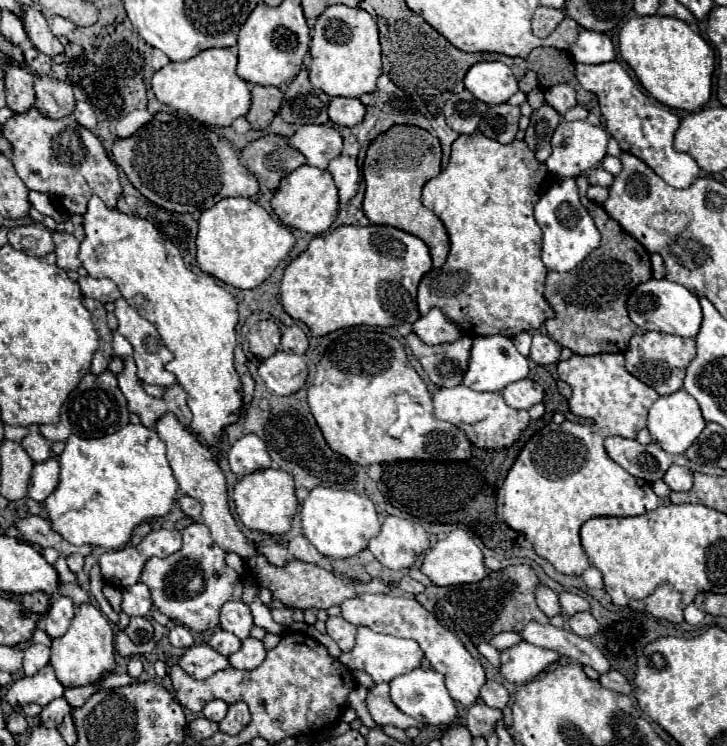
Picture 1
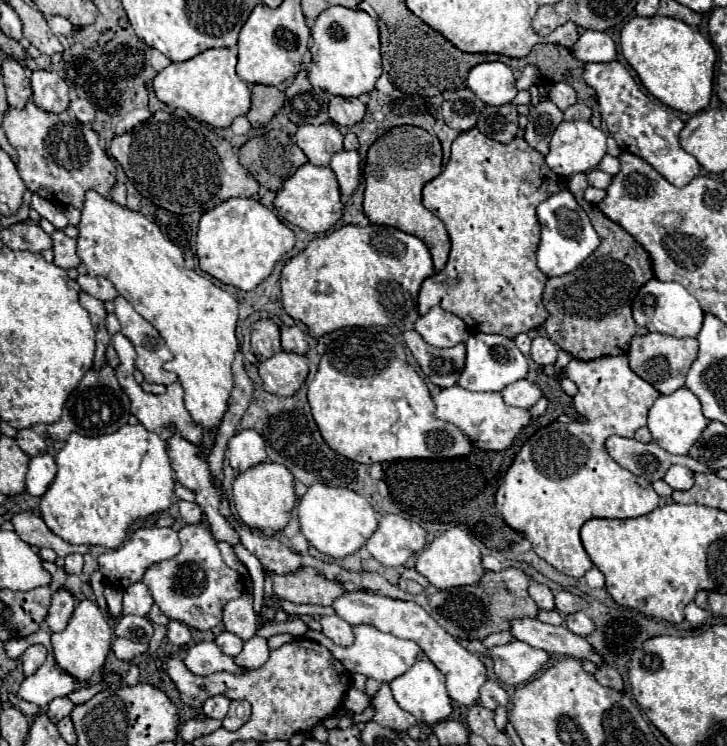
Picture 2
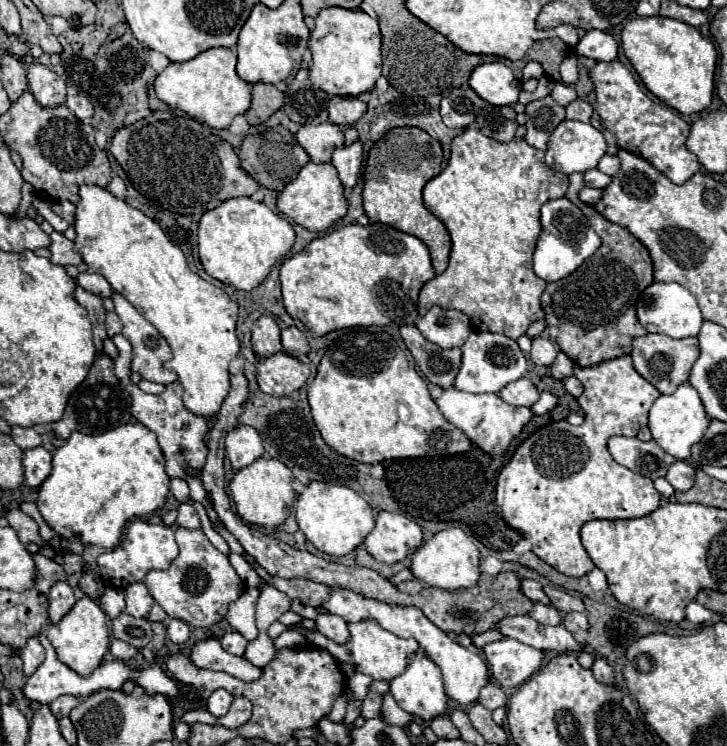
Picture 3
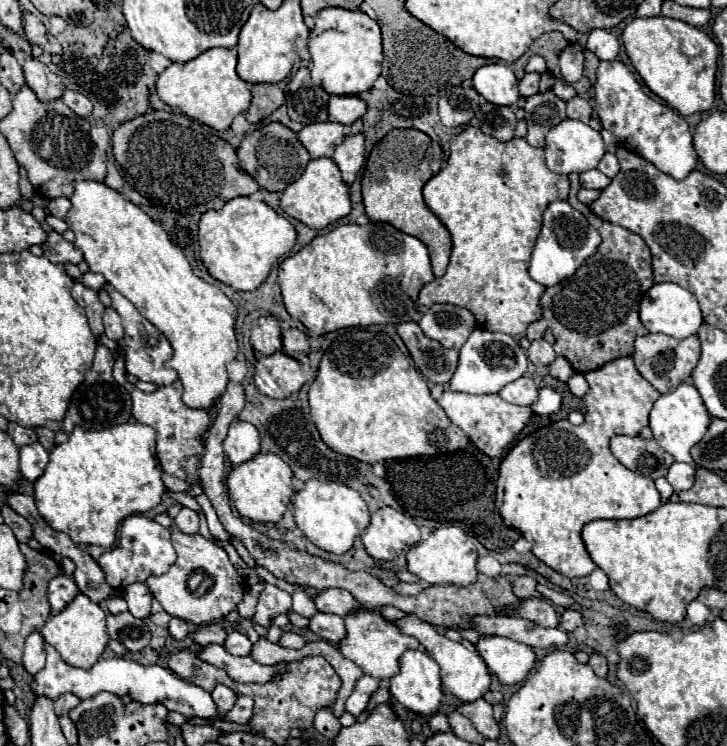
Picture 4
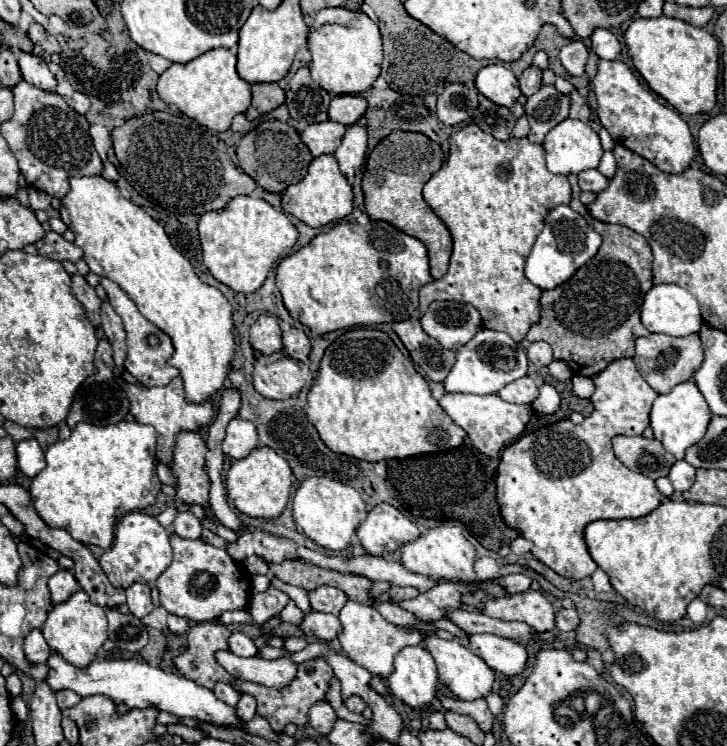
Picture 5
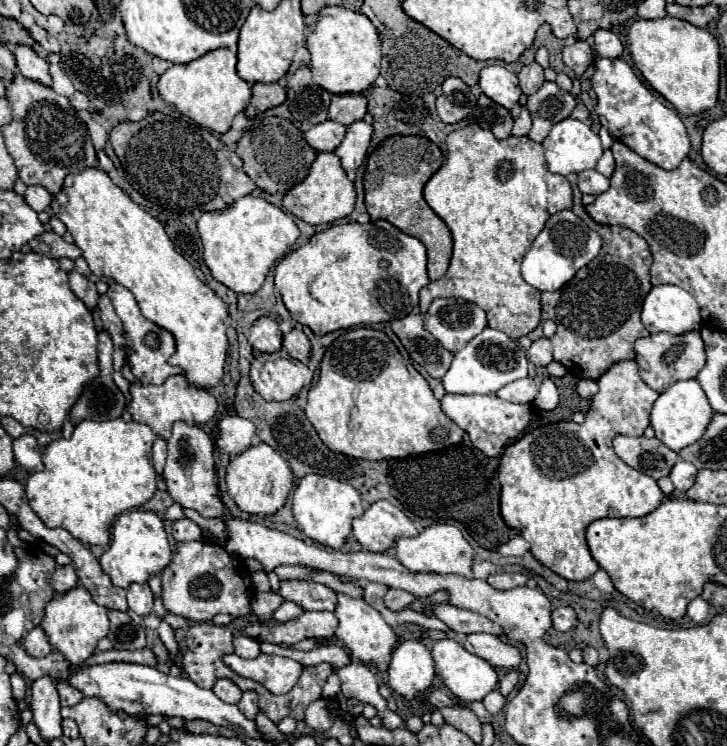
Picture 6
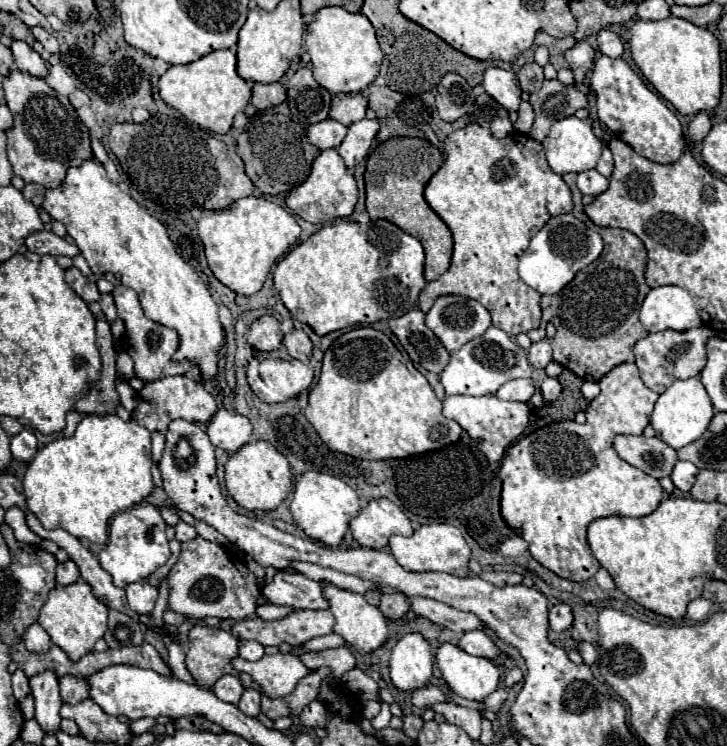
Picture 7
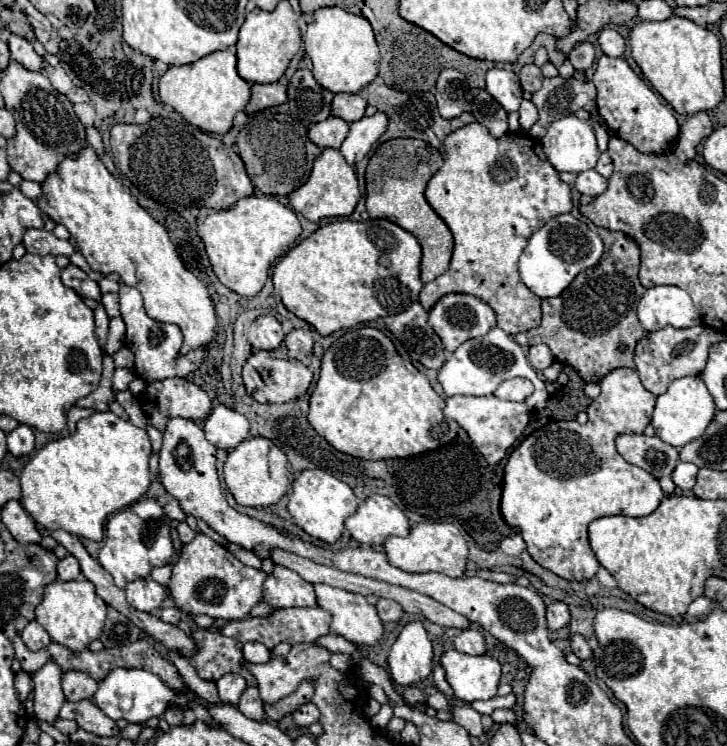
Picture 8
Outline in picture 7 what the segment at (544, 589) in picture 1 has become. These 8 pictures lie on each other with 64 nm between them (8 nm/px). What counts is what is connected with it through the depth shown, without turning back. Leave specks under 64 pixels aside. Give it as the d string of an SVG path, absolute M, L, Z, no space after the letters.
M482 570L480 578L492 582L494 586L508 586L508 584L520 584L522 576L514 572L494 572L494 570Z

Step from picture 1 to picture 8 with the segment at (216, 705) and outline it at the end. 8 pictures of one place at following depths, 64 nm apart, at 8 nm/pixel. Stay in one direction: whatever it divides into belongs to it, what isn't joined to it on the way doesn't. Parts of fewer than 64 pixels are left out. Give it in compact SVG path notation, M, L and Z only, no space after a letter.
M224 674L216 682L216 686L218 686L218 694L220 694L220 700L222 702L236 704L240 700L240 694L246 688L246 680L240 674Z

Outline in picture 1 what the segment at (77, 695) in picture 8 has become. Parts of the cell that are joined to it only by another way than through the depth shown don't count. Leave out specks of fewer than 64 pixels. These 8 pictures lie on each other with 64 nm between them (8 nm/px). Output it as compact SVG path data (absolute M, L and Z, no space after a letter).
M56 698L56 700L52 700L48 706L44 706L44 710L42 710L42 714L40 714L40 722L44 724L44 726L48 726L48 728L56 728L60 722L62 722L62 718L66 716L66 714L70 714L72 712L72 708L70 708L70 704L66 702L66 698Z

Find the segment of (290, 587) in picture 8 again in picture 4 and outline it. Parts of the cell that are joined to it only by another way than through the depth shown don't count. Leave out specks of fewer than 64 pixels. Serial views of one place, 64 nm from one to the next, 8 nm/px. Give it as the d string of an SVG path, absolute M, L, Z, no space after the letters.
M340 588L320 590L314 596L314 606L316 606L318 612L330 612L330 614L336 614L336 616L344 616L352 608L362 608L352 598L352 594L348 594L348 590L340 590Z

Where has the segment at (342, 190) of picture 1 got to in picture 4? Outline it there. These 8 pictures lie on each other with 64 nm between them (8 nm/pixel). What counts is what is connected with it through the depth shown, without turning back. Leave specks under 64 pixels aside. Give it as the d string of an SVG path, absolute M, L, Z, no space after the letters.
M360 132L346 136L344 142L336 148L332 160L338 164L344 182L352 184L364 166L364 134Z

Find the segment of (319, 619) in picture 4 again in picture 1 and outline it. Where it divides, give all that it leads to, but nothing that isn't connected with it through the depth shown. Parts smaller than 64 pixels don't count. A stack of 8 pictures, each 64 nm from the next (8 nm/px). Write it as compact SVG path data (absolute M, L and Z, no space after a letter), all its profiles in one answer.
M330 616L326 620L326 634L340 646L340 650L350 650L356 638L356 626L346 622L342 616Z

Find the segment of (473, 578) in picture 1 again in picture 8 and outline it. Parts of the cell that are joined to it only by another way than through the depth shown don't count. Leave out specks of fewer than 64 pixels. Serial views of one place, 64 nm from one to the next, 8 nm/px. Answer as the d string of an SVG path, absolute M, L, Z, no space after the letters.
M426 520L410 528L410 534L406 538L390 536L384 542L384 554L388 562L404 572L410 574L422 574L422 572L438 572L444 576L460 578L466 570L466 556L468 556L468 546L462 534L454 524Z

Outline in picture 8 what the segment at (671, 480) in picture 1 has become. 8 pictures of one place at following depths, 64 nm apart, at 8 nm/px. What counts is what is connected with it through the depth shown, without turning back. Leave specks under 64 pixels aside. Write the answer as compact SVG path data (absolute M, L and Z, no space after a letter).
M678 462L674 474L672 474L672 480L674 484L684 490L684 492L690 492L696 484L696 474L698 474L698 466L696 464L688 464L688 462Z

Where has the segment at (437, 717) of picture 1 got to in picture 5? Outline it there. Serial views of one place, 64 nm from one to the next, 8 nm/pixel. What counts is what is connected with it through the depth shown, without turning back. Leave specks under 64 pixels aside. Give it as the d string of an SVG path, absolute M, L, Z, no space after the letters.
M406 646L394 658L394 670L388 676L390 692L412 708L428 706L436 696L436 664L422 646Z

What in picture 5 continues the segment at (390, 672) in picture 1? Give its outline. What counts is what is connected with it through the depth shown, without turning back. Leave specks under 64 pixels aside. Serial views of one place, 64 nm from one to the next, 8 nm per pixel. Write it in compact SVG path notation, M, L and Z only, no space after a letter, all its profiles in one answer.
M346 600L344 608L340 610L340 622L342 622L342 630L338 634L338 642L344 650L344 654L354 660L356 664L364 666L368 672L372 672L374 676L382 676L386 678L392 672L392 660L394 656L410 644L420 644L424 642L424 635L420 632L404 632L398 626L386 622L378 610L374 610L368 604L360 604L360 602L352 602Z

